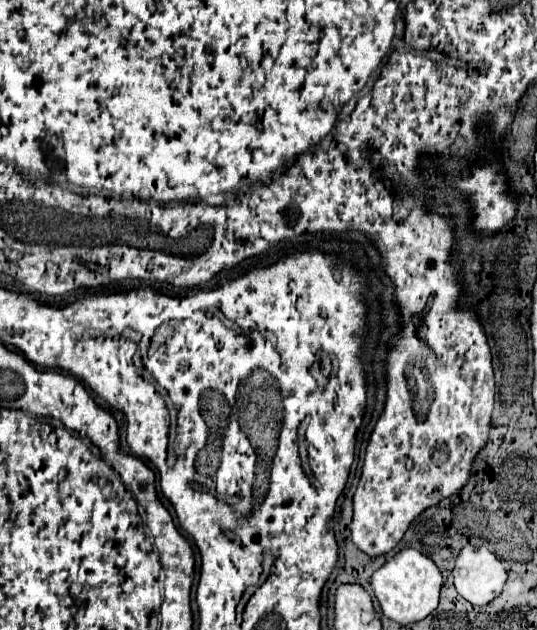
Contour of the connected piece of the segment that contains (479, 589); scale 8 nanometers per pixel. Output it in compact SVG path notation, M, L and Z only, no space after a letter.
M465 546L453 568L457 592L471 604L485 606L497 598L507 580L505 566L487 548Z

